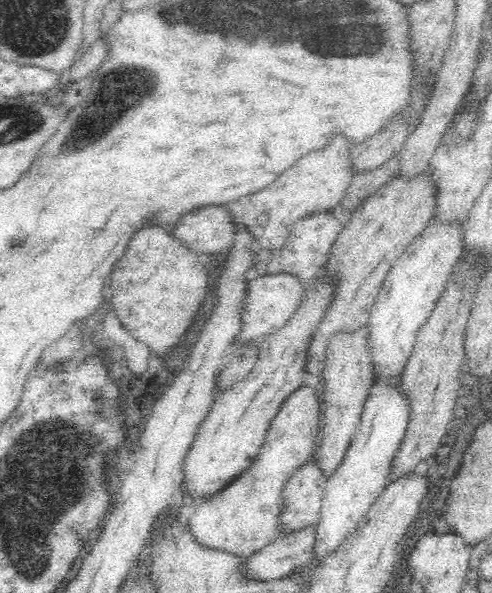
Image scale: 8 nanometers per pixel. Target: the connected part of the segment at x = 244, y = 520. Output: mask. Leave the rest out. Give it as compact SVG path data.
M304 385L285 400L254 462L222 488L197 501L196 511L185 522L196 544L208 551L222 550L250 558L286 535L281 518L286 508L284 486L290 474L314 452L318 442L316 426L322 425L321 403L320 391Z

